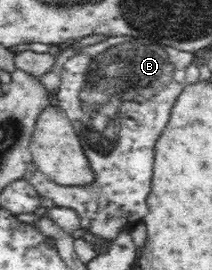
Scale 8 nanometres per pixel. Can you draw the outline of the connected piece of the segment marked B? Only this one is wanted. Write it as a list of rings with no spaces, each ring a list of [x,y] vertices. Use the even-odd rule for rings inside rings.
[[[115,37],[103,39],[101,42],[96,42],[93,46],[85,46],[83,50],[78,51],[77,54],[71,55],[66,62],[63,63],[60,72],[60,85],[58,86],[56,98],[58,106],[62,108],[65,115],[72,122],[76,134],[82,139],[82,147],[89,159],[91,167],[93,167],[94,181],[85,186],[59,186],[56,182],[48,179],[45,174],[38,168],[31,164],[31,176],[28,181],[35,187],[35,190],[49,198],[55,203],[57,207],[65,207],[75,209],[83,228],[91,228],[91,232],[95,232],[97,237],[101,240],[113,240],[117,236],[119,230],[123,226],[131,226],[135,220],[141,220],[147,214],[147,196],[151,190],[151,168],[153,168],[154,146],[157,144],[157,134],[161,134],[161,130],[165,130],[165,122],[169,122],[169,106],[173,106],[173,102],[177,102],[177,94],[181,94],[181,86],[185,86],[185,70],[189,70],[189,65],[193,63],[193,54],[185,52],[184,50],[177,50],[171,46],[161,46],[159,44],[145,42],[139,37]]]

